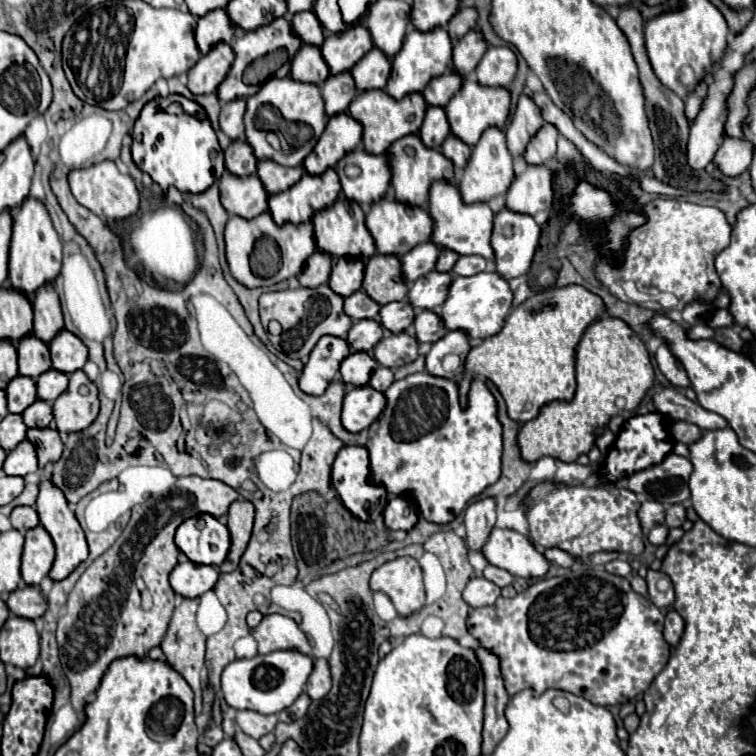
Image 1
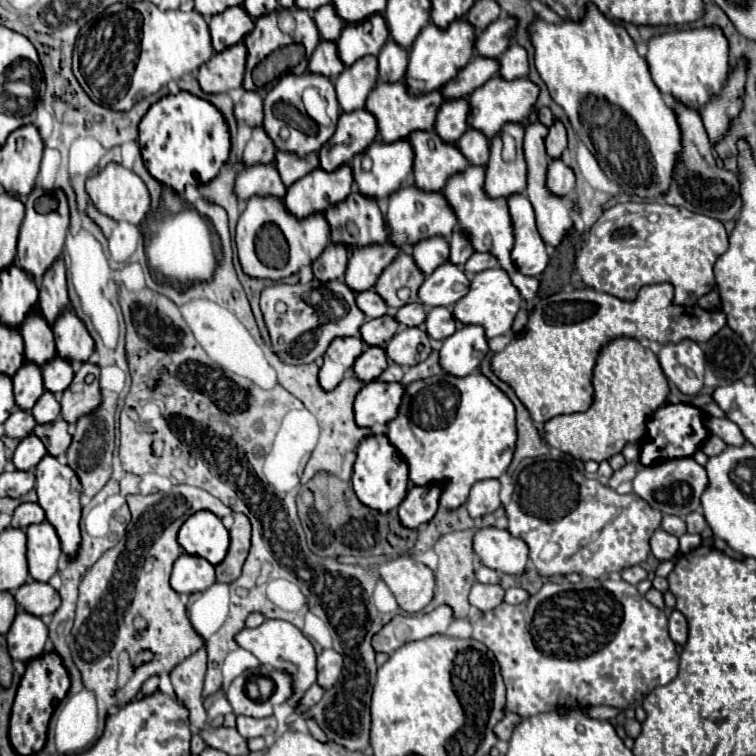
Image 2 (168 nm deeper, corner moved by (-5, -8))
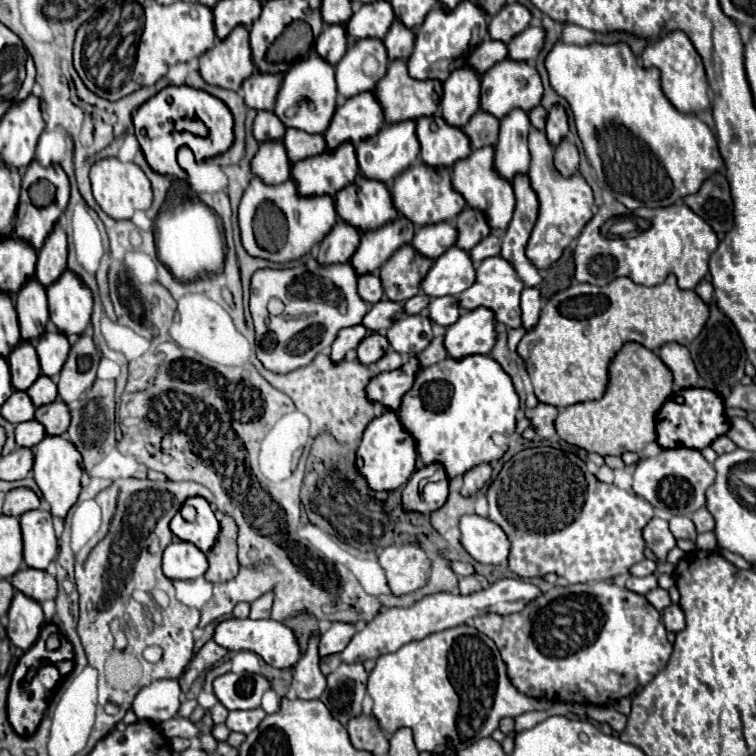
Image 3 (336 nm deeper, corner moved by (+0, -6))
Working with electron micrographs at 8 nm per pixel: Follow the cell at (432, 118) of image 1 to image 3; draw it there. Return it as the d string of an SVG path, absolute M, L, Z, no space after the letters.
M462 66L444 82L442 116L448 124L464 128L480 108L480 76L472 66Z

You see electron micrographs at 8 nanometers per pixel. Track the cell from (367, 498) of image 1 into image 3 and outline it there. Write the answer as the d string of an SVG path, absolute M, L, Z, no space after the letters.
M386 410L382 416L374 418L360 442L358 460L356 460L360 474L368 480L370 488L376 490L392 490L400 488L408 482L410 474L416 470L416 442L410 432L404 430L398 414L394 410Z

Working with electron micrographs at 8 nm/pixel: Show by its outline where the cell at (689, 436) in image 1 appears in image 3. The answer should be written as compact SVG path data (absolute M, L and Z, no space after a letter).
M720 436L718 440L714 440L714 442L712 442L712 448L714 448L718 454L726 454L726 452L736 450L736 444L734 444L728 436Z

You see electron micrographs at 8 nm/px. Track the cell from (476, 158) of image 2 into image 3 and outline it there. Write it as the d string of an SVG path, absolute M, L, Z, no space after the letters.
M478 110L476 116L464 126L464 132L472 140L472 148L482 148L482 146L492 146L498 140L500 132L500 120L484 110Z

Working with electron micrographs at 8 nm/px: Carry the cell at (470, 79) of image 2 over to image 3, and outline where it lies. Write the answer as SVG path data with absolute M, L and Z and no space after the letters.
M484 40L480 44L480 48L476 48L476 52L468 58L468 64L478 72L484 74L488 68L492 68L496 62L504 60L508 56L508 46L500 40Z

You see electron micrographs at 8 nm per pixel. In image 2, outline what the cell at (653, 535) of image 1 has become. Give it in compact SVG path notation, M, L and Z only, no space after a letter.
M657 530L653 536L651 536L651 552L655 554L655 558L659 560L669 560L671 556L675 556L679 550L679 542L675 536L667 534L665 530Z

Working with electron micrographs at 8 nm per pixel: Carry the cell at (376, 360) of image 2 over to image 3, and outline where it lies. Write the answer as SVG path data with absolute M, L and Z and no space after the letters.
M372 332L358 344L358 360L362 364L372 364L372 362L380 360L380 356L384 356L386 348L388 348L386 336Z

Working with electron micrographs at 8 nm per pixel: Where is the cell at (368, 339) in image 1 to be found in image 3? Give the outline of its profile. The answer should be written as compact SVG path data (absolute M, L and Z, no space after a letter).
M380 300L364 316L362 324L372 332L382 332L384 334L394 324L394 320L400 320L404 316L406 316L406 312L404 312L402 304L392 302L392 300Z

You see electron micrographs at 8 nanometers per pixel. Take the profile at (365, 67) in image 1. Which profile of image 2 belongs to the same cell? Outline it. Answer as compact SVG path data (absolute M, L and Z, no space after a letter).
M387 40L377 56L377 62L381 82L401 82L405 78L407 50L401 50L401 46L393 46L393 42Z

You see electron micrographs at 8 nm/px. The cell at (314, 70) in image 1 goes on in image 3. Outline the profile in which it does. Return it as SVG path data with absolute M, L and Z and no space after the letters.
M328 24L316 40L316 52L330 64L336 64L344 56L346 44L348 34L344 32L344 24Z

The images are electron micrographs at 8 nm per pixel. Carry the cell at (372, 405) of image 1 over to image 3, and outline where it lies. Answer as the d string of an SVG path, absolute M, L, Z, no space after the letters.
M410 356L406 364L402 364L396 370L380 372L376 378L370 380L366 392L372 402L382 402L390 410L398 410L402 396L412 388L416 372L420 368L420 362L416 356Z

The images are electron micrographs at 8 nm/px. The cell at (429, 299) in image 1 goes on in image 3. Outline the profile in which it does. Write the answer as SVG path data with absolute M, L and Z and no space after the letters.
M458 246L448 248L440 258L436 258L428 276L422 282L422 292L438 296L458 296L470 288L476 280L476 270L472 266L470 254Z

